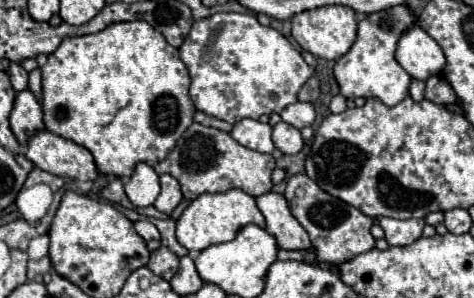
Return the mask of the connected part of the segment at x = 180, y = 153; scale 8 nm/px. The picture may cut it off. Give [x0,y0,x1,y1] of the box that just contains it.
[153,123,275,201]

